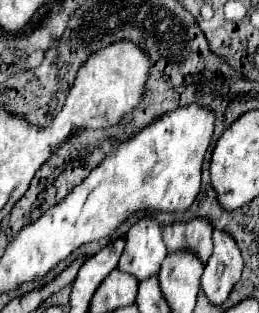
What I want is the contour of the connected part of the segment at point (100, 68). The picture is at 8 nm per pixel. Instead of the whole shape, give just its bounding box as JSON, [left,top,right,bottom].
[59,40,151,130]

